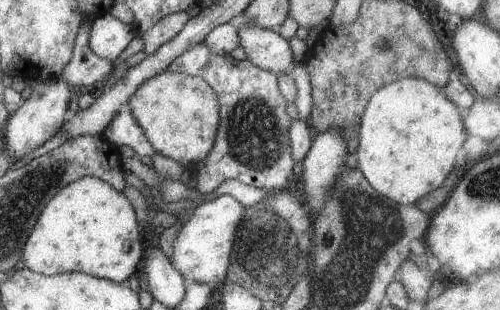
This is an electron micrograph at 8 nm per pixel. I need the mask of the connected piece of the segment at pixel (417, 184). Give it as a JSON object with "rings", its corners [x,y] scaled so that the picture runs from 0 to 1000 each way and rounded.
{"rings":[[[810,248],[750,294],[732,335],[710,487],[714,545],[764,635],[804,661],[830,658],[850,629],[870,619],[922,523],[938,471],[934,448],[918,348],[888,313],[886,290],[852,258]]]}

